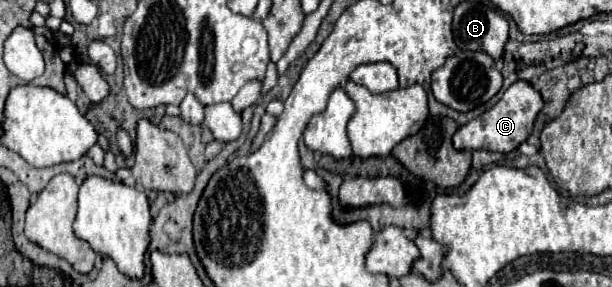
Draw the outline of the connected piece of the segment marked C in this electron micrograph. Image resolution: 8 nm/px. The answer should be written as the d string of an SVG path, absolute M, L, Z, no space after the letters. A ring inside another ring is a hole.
M516 81L504 91L502 99L494 107L490 107L488 111L484 111L480 117L472 119L470 123L458 127L458 131L454 135L454 147L468 149L468 151L488 149L488 151L510 153L512 149L516 149L520 143L524 143L528 139L528 135L532 133L534 119L540 113L542 105L544 105L544 101L542 101L540 93L528 81Z

